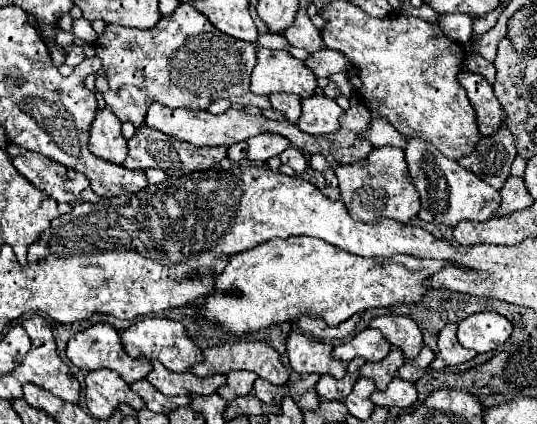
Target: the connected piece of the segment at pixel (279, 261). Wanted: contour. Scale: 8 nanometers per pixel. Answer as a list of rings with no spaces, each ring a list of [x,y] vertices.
[[[314,237],[268,239],[254,249],[232,255],[228,267],[216,277],[216,291],[200,305],[200,315],[222,325],[234,335],[294,321],[304,311],[338,325],[356,313],[396,303],[420,303],[430,291],[426,281],[444,269],[448,261],[396,255],[380,263],[374,257],[358,257]]]

